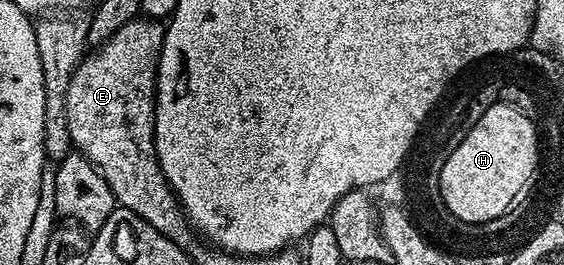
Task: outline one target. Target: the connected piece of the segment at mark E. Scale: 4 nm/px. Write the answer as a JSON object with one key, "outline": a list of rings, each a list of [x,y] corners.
{"outline":[[[138,17],[127,21],[123,29],[114,33],[100,47],[90,50],[74,69],[71,85],[67,85],[67,130],[73,147],[90,159],[100,175],[105,178],[111,193],[120,206],[131,209],[147,225],[151,225],[163,237],[179,246],[192,248],[195,232],[185,218],[185,212],[177,196],[169,187],[167,177],[157,160],[153,130],[155,129],[155,105],[157,104],[157,66],[165,27],[156,19]]]}

